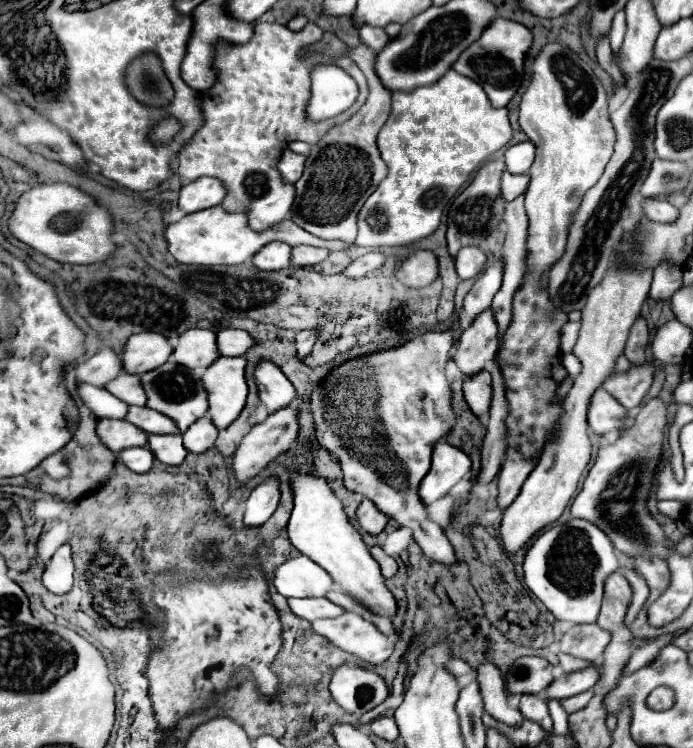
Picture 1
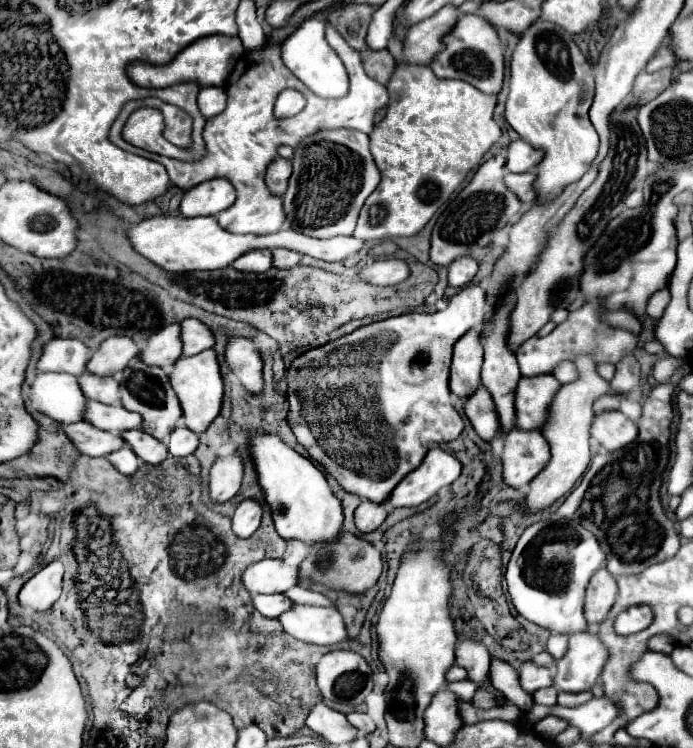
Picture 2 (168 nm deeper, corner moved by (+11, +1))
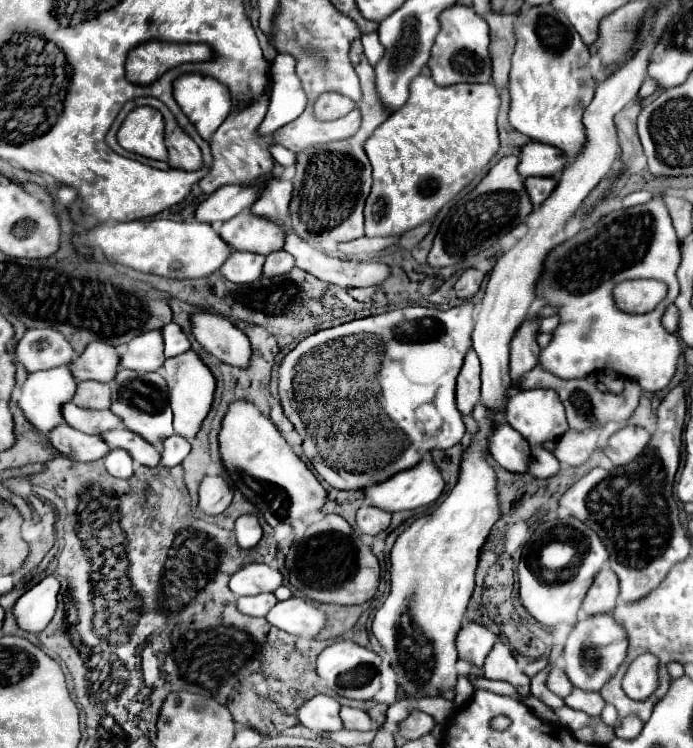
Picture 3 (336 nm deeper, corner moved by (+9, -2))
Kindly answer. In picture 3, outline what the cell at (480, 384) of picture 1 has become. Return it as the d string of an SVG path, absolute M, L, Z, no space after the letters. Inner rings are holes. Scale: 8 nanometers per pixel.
M503 423L503 427L499 427L495 435L491 435L489 451L503 469L511 473L527 473L527 463L531 457L529 445L515 429L507 427L507 423Z

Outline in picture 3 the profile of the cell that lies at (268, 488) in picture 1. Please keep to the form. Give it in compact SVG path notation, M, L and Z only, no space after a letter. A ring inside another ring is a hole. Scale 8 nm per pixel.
M241 515L235 521L235 535L237 535L239 547L243 547L243 549L255 547L263 535L259 519L255 515Z

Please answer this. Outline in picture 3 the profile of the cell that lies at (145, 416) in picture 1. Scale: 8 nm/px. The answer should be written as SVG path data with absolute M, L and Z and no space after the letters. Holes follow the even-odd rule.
M65 403L61 407L65 423L69 423L73 429L89 433L89 435L99 435L107 429L117 429L121 427L119 417L111 415L111 411L87 411L77 407L75 403Z

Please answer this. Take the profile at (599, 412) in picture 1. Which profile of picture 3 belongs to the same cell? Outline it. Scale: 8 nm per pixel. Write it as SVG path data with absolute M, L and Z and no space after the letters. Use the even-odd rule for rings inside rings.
M625 425L617 433L613 433L605 445L605 455L613 461L613 465L627 465L635 461L641 451L649 443L649 433L643 427Z

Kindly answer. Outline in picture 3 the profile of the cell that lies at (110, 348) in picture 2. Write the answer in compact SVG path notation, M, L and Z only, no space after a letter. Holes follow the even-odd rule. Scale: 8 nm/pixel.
M93 341L85 347L85 351L69 365L75 381L111 381L119 367L119 355L115 347Z

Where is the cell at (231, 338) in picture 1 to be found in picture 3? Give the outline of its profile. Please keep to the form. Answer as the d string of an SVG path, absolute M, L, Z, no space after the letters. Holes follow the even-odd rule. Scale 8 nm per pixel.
M169 323L161 329L161 333L163 333L163 341L165 341L165 357L175 357L175 355L191 349L189 339L185 337L185 333L181 331L179 325Z

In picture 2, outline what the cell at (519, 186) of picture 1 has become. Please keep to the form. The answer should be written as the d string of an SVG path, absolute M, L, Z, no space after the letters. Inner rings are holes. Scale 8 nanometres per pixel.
M525 172L525 174L507 174L503 178L505 186L521 200L527 204L535 202L535 192L533 192L533 180L535 174L533 172Z

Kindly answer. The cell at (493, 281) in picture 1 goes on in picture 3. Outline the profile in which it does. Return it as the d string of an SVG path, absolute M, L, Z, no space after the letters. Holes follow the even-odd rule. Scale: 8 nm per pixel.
M463 303L459 307L453 307L449 311L441 311L435 307L403 307L395 309L383 315L371 315L363 319L355 319L343 325L335 325L329 329L321 329L309 337L305 337L293 351L285 355L285 359L279 365L279 401L283 407L283 413L293 423L297 433L303 437L303 455L309 467L313 467L315 475L329 483L335 489L345 491L357 491L367 487L371 481L383 481L399 471L405 471L421 461L421 457L431 449L449 449L457 445L465 433L463 415L455 407L455 379L459 375L459 369L463 365L463 359L467 351L471 349L471 331L473 331L473 303Z

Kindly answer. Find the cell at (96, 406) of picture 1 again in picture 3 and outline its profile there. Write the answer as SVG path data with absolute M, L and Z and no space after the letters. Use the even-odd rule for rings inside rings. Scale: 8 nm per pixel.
M59 365L59 367L47 369L47 371L35 371L35 373L27 375L27 381L21 387L21 397L17 399L17 405L23 411L25 419L37 431L47 433L47 431L51 431L51 427L57 427L59 423L63 423L63 415L59 415L59 407L63 407L63 403L73 399L75 387L77 387L77 383L67 365Z

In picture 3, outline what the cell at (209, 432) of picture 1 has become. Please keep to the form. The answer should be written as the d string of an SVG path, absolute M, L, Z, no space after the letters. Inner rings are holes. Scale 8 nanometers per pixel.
M171 435L169 439L165 439L161 443L161 447L163 449L161 449L161 463L159 465L163 465L163 467L179 465L189 455L189 451L191 451L189 441L183 439L181 435Z

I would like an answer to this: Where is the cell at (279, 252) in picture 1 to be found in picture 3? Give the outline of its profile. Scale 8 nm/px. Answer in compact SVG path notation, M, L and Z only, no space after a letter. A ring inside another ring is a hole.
M233 251L227 259L227 263L223 263L219 267L219 273L231 283L253 283L261 277L263 259L265 259L263 255Z

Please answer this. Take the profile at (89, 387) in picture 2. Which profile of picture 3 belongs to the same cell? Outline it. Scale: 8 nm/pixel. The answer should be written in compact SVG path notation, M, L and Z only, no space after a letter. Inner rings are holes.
M83 381L83 383L77 383L73 403L83 409L109 409L111 405L109 397L111 397L111 389L107 383Z

